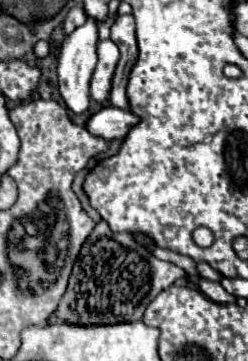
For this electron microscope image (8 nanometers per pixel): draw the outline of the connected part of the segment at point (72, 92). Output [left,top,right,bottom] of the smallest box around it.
[57,18,99,114]

